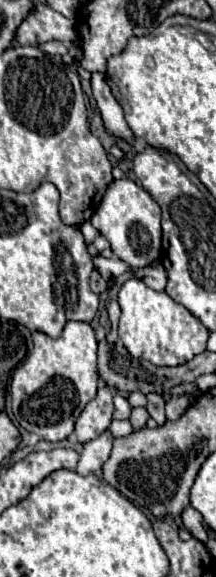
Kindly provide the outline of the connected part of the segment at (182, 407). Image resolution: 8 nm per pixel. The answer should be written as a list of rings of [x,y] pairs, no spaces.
[[[181,394],[177,400],[169,398],[167,406],[165,406],[165,416],[167,416],[167,420],[177,420],[187,408],[189,408],[189,398],[185,394]]]

